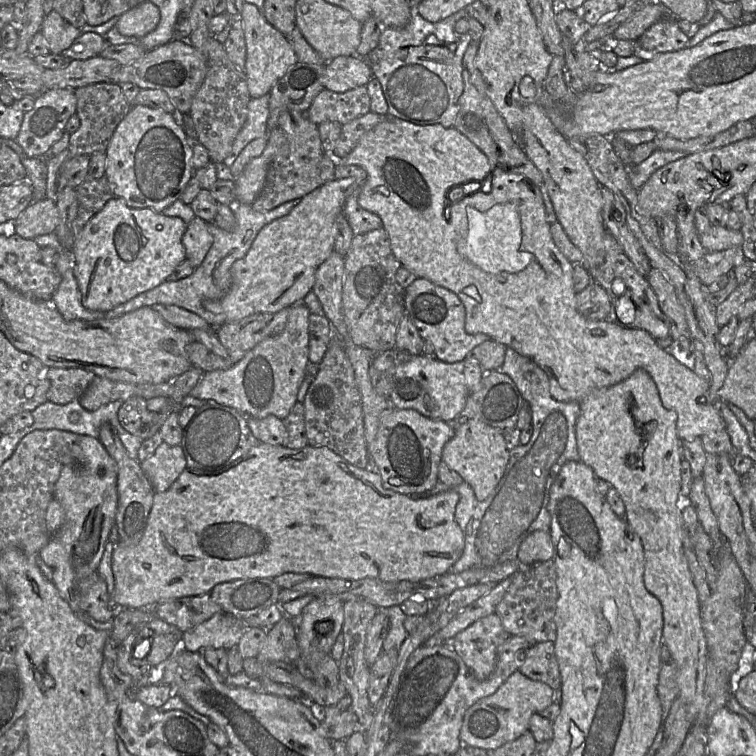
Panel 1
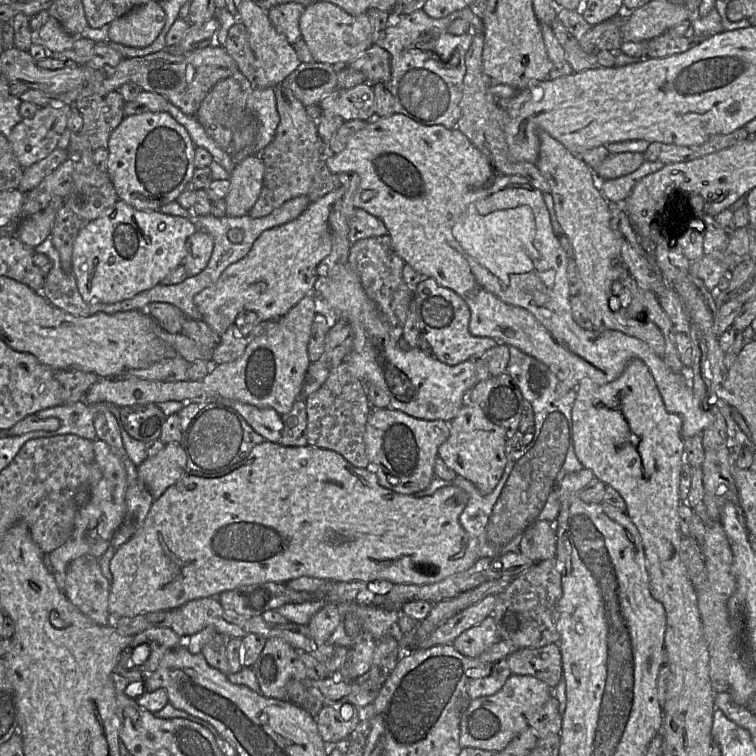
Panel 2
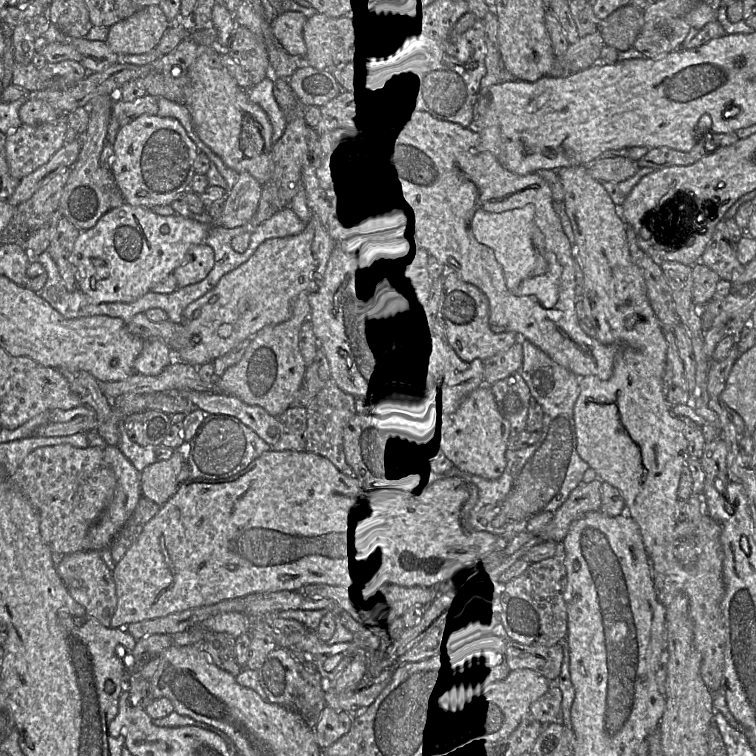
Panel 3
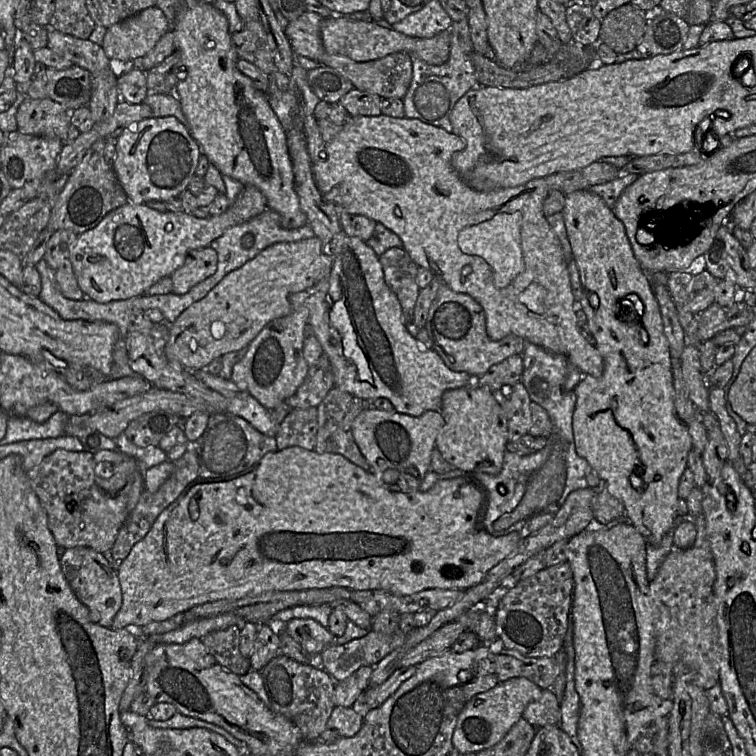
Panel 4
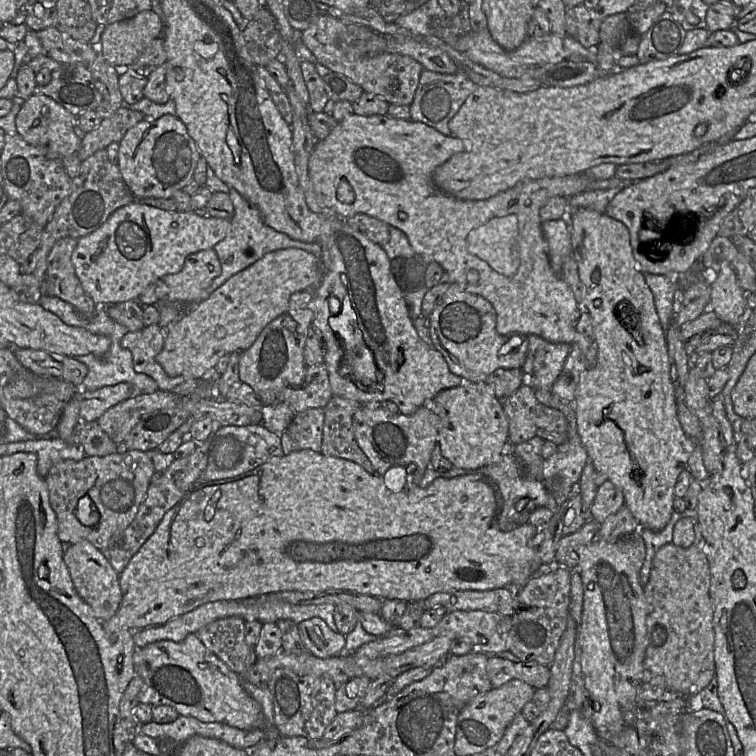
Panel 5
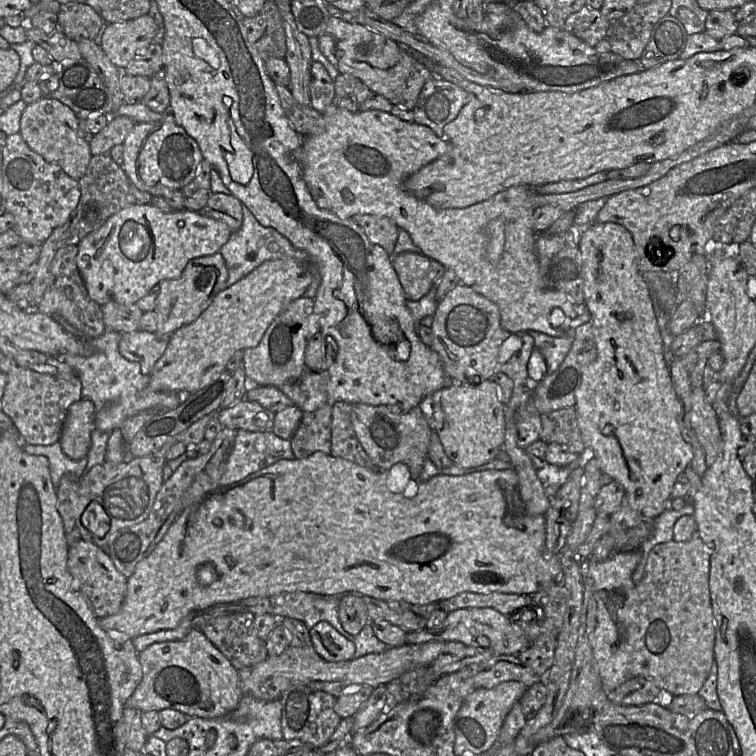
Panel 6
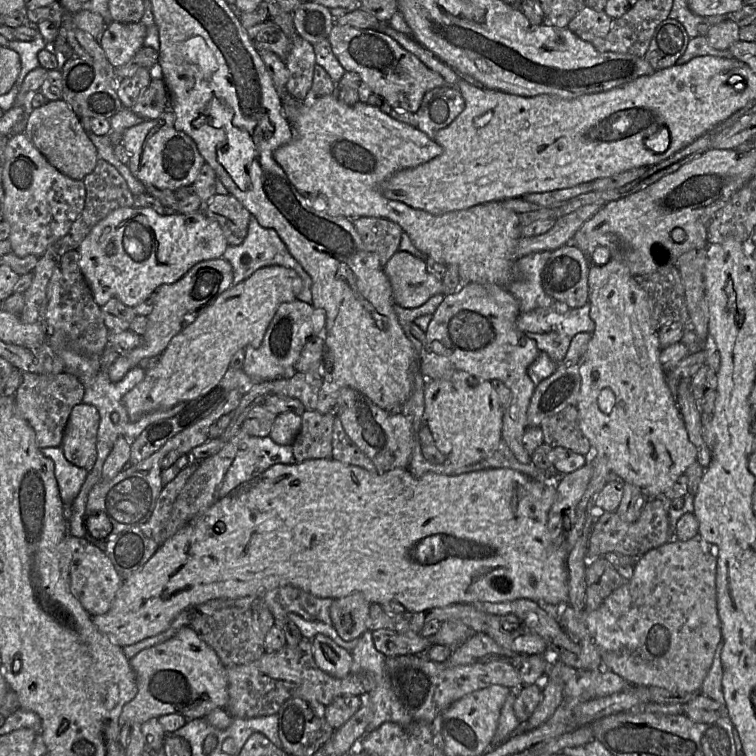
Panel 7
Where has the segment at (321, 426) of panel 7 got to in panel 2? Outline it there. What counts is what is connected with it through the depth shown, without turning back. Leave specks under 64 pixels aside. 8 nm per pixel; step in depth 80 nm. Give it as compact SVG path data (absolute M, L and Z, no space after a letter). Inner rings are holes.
M303 399L294 402L289 413L282 415L284 428L280 445L301 447L307 443L307 407Z

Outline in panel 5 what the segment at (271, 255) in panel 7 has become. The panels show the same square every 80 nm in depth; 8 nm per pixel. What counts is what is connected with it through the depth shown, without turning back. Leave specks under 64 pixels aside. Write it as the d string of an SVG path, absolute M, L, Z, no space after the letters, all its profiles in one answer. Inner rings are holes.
M230 188L228 195L234 207L234 214L230 220L230 229L226 237L214 246L214 251L221 264L221 274L212 281L211 285L205 291L203 291L201 300L207 299L213 291L219 288L233 275L248 268L264 255L277 250L299 248L314 254L319 258L320 270L323 274L321 246L319 243L307 243L294 240L288 235L272 229L263 222L258 209L252 206L234 188Z

